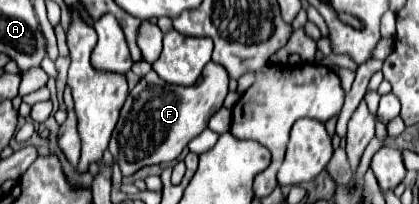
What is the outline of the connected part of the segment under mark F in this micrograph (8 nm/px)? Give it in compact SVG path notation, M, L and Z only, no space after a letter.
M210 62L202 78L194 86L172 86L148 72L128 94L120 120L110 138L110 154L120 166L122 176L132 176L144 166L176 160L192 138L196 138L206 126L210 116L220 110L228 94L228 74L220 64Z

